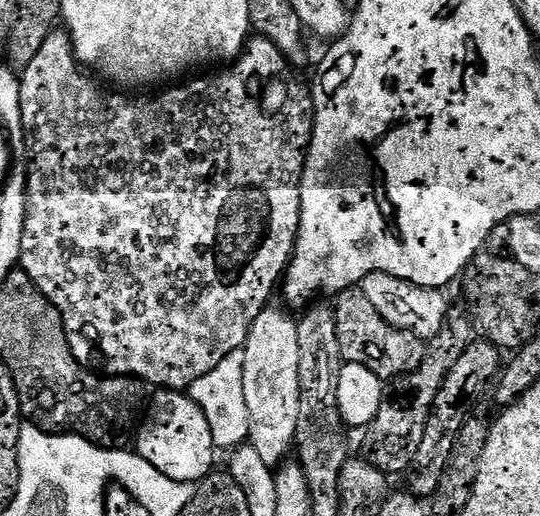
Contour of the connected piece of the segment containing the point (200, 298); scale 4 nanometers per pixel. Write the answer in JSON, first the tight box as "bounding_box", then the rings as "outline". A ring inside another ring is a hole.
{"bounding_box":[18,30,315,390],"outline":[[[63,30],[48,32],[37,54],[26,61],[24,68],[27,69],[22,70],[19,76],[20,112],[29,148],[31,144],[31,165],[25,168],[27,209],[18,267],[29,274],[41,294],[45,294],[45,298],[49,298],[49,302],[53,302],[63,315],[67,341],[73,358],[77,358],[79,364],[112,376],[129,376],[148,385],[156,384],[154,387],[159,390],[190,389],[197,378],[205,378],[205,374],[209,374],[209,370],[213,370],[213,366],[220,364],[230,352],[242,349],[253,322],[268,307],[271,291],[274,288],[276,291],[291,262],[299,233],[299,188],[303,184],[303,164],[307,161],[307,147],[311,144],[311,131],[315,128],[312,89],[308,85],[306,88],[291,73],[294,72],[292,65],[287,63],[279,47],[260,35],[248,39],[234,63],[219,70],[224,72],[167,88],[160,96],[147,96],[144,100],[130,100],[119,93],[122,91],[104,86],[94,75],[84,71],[75,58],[70,36]]]}

